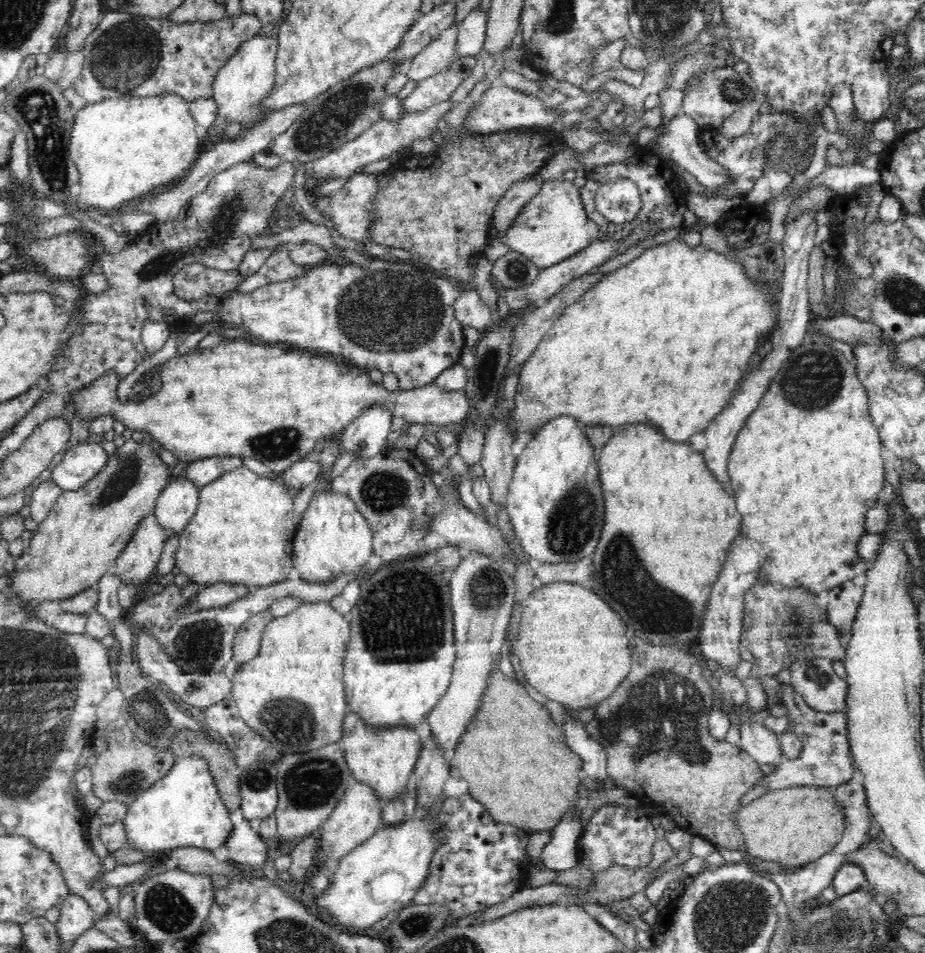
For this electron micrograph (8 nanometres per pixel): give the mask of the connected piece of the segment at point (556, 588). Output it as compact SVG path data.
M540 585L521 603L521 619L515 655L527 682L547 699L584 710L610 698L628 676L632 650L624 634L624 620L582 585Z

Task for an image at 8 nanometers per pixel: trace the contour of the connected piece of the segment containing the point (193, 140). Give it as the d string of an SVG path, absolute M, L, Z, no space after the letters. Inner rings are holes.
M170 92L170 94L158 94L146 97L122 97L122 98L104 98L102 102L94 102L87 104L75 115L75 122L71 130L71 142L69 152L71 158L76 163L79 170L80 192L78 197L84 207L90 208L114 208L114 206L124 207L133 201L146 197L155 191L158 191L164 184L167 184L175 178L180 178L187 173L187 170L197 160L199 154L199 144L201 142L200 135L196 132L196 120L192 117L189 110L189 102L186 101L180 94Z

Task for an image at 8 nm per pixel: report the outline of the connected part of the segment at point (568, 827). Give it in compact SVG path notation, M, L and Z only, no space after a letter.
M575 816L567 817L552 832L550 840L542 847L539 861L545 868L563 871L576 866L578 856L578 838L582 835L583 826Z

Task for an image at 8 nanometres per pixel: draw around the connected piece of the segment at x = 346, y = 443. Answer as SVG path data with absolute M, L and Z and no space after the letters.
M374 403L364 408L360 416L349 422L340 434L342 452L356 454L356 458L384 452L394 417L386 403Z

